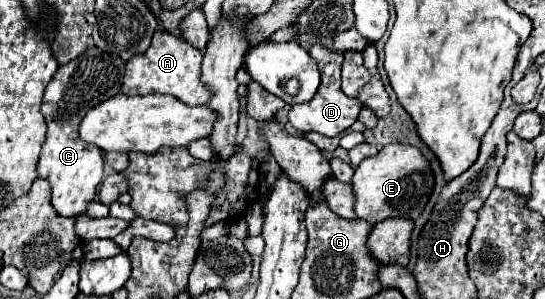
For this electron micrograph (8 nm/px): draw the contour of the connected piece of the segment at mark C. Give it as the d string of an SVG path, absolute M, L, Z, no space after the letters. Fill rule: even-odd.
M93 47L81 53L77 59L61 65L45 89L41 113L47 121L47 137L37 171L39 177L45 177L51 183L51 201L61 215L81 215L85 213L85 205L95 199L97 185L103 179L103 151L79 137L79 123L91 107L121 93L123 73L125 61L121 61L121 57Z

